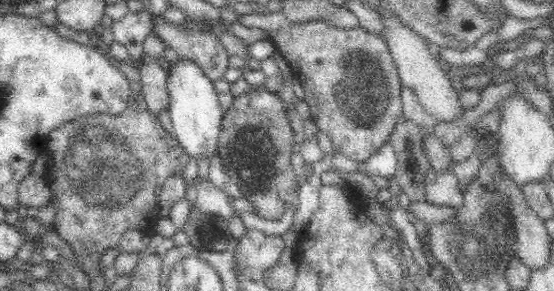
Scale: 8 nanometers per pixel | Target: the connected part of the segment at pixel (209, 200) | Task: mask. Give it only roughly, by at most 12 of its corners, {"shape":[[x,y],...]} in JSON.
{"shape":[[199,176],[185,192],[196,209],[224,220],[232,199]]}

